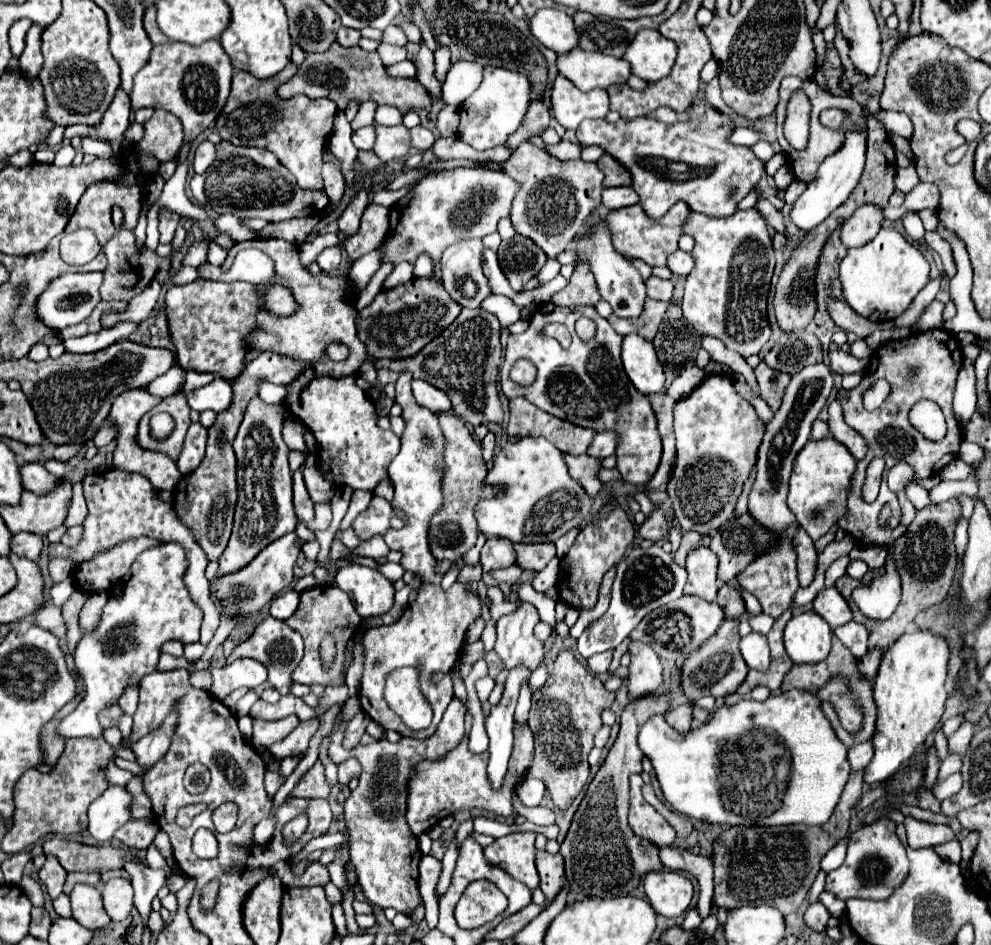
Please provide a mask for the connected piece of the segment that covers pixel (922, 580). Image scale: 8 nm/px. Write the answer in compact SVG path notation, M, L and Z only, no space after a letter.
M956 500L926 506L926 508L916 512L916 518L908 524L906 534L902 534L894 542L892 560L894 560L896 570L898 570L900 580L902 580L902 600L900 600L896 612L892 614L892 618L880 622L880 620L872 620L872 618L864 616L858 610L856 602L850 598L850 592L858 586L858 580L850 578L848 574L836 580L836 588L846 598L846 602L850 604L854 620L868 628L868 632L870 632L868 646L870 648L880 646L882 650L886 650L888 644L892 644L898 636L902 636L906 632L906 628L914 622L914 618L922 610L926 610L930 606L936 606L946 598L946 594L950 590L950 584L952 584L952 578L954 578L954 572L956 572L956 560L958 560L956 546L954 546L954 528L956 528L958 516L960 516L960 506L958 506Z

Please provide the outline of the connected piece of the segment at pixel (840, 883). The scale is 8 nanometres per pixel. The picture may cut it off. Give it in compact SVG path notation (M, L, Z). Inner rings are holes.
M881 819L872 826L858 828L852 834L844 864L836 870L830 870L826 876L826 892L834 894L840 900L848 898L884 900L892 894L890 890L896 890L904 882L906 876L908 876L908 858L906 848L900 844L896 836L896 822Z

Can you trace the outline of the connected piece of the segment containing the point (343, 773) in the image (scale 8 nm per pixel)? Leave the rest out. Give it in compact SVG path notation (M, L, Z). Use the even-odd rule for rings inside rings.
M356 758L344 760L344 762L340 764L340 770L338 770L340 784L348 786L348 782L350 782L352 778L360 778L360 770L362 770L362 766L360 766L360 762L358 762Z

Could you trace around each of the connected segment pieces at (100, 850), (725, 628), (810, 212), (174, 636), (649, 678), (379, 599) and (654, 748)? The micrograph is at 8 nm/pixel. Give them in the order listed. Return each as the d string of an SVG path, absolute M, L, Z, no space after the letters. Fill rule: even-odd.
M50 838L42 844L44 854L58 858L66 872L108 872L122 868L122 858L134 856L128 850L110 848L110 846L86 846L66 838Z
M724 620L718 634L714 634L700 650L694 650L682 666L682 692L688 700L696 702L702 696L728 696L734 694L736 688L744 682L748 674L748 666L738 650L738 624L740 620Z
M866 130L862 132L846 132L844 146L824 160L824 164L818 168L816 178L808 184L808 188L800 194L800 198L794 202L790 220L804 232L816 228L820 222L824 222L826 216L830 216L832 210L836 210L840 204L846 202L850 192L860 180L862 168L864 168L864 152L866 152Z
M160 544L156 548L144 550L132 564L128 576L124 576L120 582L116 582L116 586L112 588L112 594L108 598L108 604L102 610L102 620L96 628L96 632L92 636L84 636L74 652L74 664L76 670L80 672L80 676L84 678L86 684L86 698L78 704L78 708L74 712L70 712L64 720L60 720L56 732L58 736L62 736L64 740L77 737L93 737L98 738L102 734L102 726L98 724L98 712L112 704L114 700L120 698L120 694L124 692L124 688L134 682L138 684L142 676L150 674L156 670L156 662L160 658L160 646L166 640L180 640L182 644L188 642L198 642L200 640L200 622L202 622L202 612L200 608L190 600L188 590L182 582L184 570L186 570L186 556L184 550L178 544Z
M640 641L631 642L628 652L631 657L628 684L630 700L658 692L662 684L662 664L658 654L648 644L642 644Z
M358 564L342 566L334 582L352 598L352 604L362 618L382 616L392 606L392 582L388 582L380 570Z
M788 690L780 696L770 696L768 700L764 702L756 702L756 700L740 700L738 704L734 706L720 706L714 716L698 726L698 728L692 728L690 732L686 734L680 734L678 730L672 730L672 726L666 724L664 716L652 716L644 726L642 726L642 732L640 732L640 748L644 752L644 756L652 762L654 766L654 772L656 772L656 778L660 782L660 788L664 792L664 798L672 804L674 810L678 810L680 814L692 818L692 820L702 820L702 822L710 822L710 824L726 824L726 826L740 826L740 824L758 824L758 826L786 826L786 824L806 824L806 826L820 826L824 822L828 822L828 818L832 816L838 800L840 800L840 794L844 790L844 784L848 782L848 776L850 776L850 764L848 764L848 748L836 738L830 722L826 720L826 716L822 714L820 710L820 698L818 694L810 694L806 690Z

